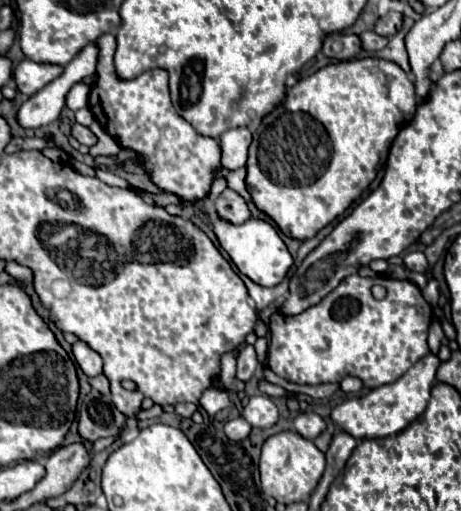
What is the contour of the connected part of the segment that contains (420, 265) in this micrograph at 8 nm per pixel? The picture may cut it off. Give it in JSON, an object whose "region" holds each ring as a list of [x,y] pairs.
{"region":[[[421,251],[407,253],[407,255],[403,257],[403,261],[405,261],[405,267],[411,269],[411,271],[423,273],[423,271],[427,269],[427,257],[425,257],[425,253],[421,253]]]}

